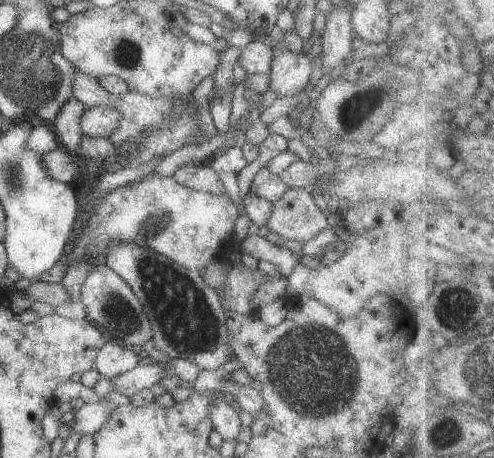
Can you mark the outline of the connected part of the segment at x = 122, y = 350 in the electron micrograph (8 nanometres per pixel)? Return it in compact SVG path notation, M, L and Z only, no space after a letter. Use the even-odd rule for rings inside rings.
M117 340L106 341L95 360L95 368L103 377L113 379L138 366L140 358L131 347Z

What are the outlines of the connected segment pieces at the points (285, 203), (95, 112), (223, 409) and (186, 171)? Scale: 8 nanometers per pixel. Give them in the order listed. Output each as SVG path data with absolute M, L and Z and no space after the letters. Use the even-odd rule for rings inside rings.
M309 188L288 189L273 204L266 226L286 241L305 244L329 226Z
M96 106L85 109L81 118L83 136L107 138L120 126L122 114L112 108Z
M214 392L212 408L210 408L210 418L212 418L213 428L222 440L234 440L240 434L241 422L238 413L230 406L223 392Z
M188 163L179 167L172 175L178 184L183 184L196 191L210 192L210 194L226 194L231 196L218 178L218 173L206 163Z

